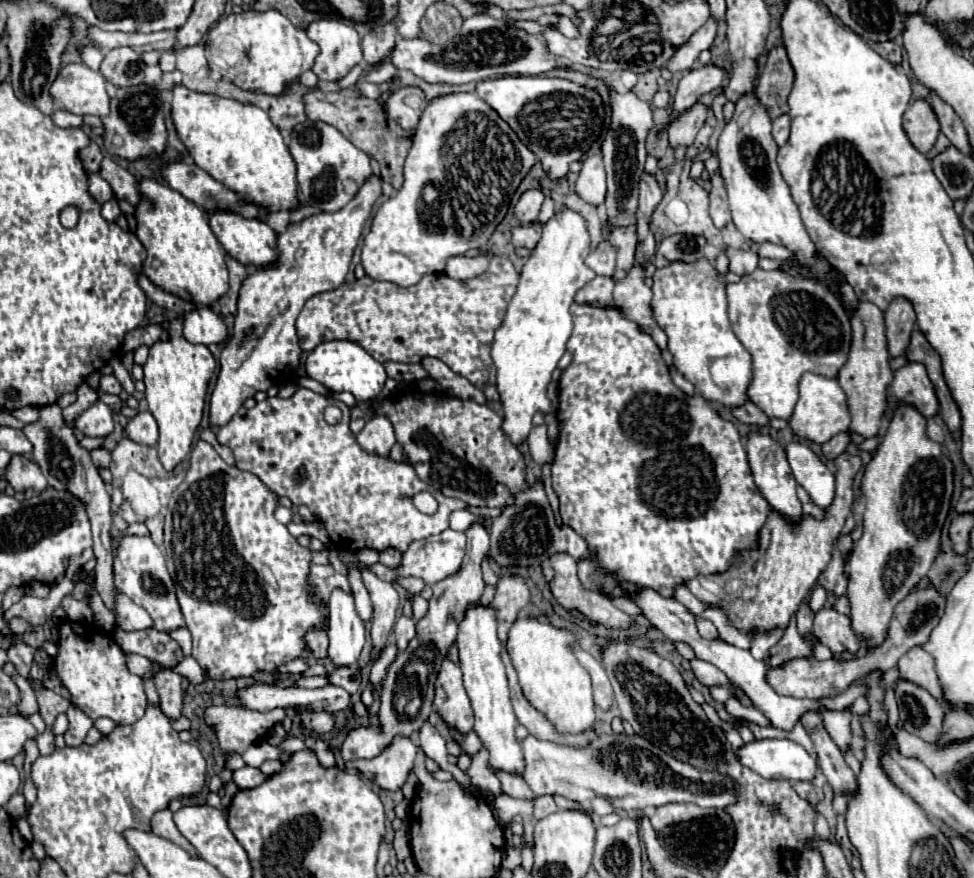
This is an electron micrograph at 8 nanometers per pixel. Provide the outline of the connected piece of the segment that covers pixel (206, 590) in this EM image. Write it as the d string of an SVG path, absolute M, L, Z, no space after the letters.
M198 440L190 456L186 478L168 504L172 524L166 526L164 548L166 566L176 584L186 628L192 634L192 656L206 668L212 680L240 676L254 676L260 682L274 680L278 666L304 652L302 634L322 622L320 610L310 602L310 550L300 546L286 526L274 518L276 506L276 494L272 494L260 478L252 472L228 466L208 442Z

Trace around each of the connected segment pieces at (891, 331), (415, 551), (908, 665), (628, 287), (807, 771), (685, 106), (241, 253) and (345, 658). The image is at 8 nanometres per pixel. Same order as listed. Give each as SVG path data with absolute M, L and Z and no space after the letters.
M896 298L890 302L888 310L884 312L884 324L886 324L886 338L888 338L888 352L892 358L902 356L904 350L910 344L910 334L914 330L916 314L908 300Z
M448 528L448 530L444 530L444 532L436 534L436 536L428 536L428 538L424 538L424 540L412 542L412 544L408 546L408 550L404 552L404 556L402 556L402 566L400 566L400 570L388 570L388 568L386 568L384 564L380 564L380 562L376 562L376 564L372 564L372 566L362 564L362 562L356 560L356 556L354 556L352 552L344 552L344 550L338 552L338 556L340 556L340 560L342 560L346 566L354 566L354 568L358 568L360 572L362 572L362 570L372 570L380 580L386 580L386 582L394 582L396 576L416 576L416 578L422 578L426 584L436 584L436 582L440 582L440 580L444 580L444 578L448 578L448 576L452 576L452 574L458 572L458 568L460 568L460 564L462 564L462 558L464 558L464 552L466 552L466 534Z
M920 646L908 650L900 660L898 660L898 670L900 670L900 678L908 680L924 690L928 690L938 702L942 702L944 706L952 708L952 704L946 702L944 698L944 688L936 676L934 670L934 658L924 652Z
M632 264L626 278L618 280L614 284L614 306L618 306L628 320L640 324L642 330L646 330L654 342L664 350L666 348L666 334L652 318L652 290L644 284L644 266Z
M792 740L752 742L740 748L738 754L744 766L768 780L814 780L820 770L816 754L810 754L804 746Z
M714 64L688 70L678 82L678 90L670 108L670 122L680 118L684 112L688 112L704 94L718 88L722 78L724 78L724 72Z
M216 210L208 214L208 224L220 244L226 248L226 252L242 262L242 264L252 264L252 266L266 266L268 262L276 260L276 232L262 220L256 218L244 218L242 214L228 212L228 210Z
M334 590L328 602L328 658L336 666L350 666L358 662L366 630L364 622L356 614L354 596L342 590Z

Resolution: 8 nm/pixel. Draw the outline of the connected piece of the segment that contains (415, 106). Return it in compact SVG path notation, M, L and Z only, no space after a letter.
M406 86L390 96L390 100L386 102L386 112L404 130L414 130L426 104L428 100L424 98L424 92L420 88Z

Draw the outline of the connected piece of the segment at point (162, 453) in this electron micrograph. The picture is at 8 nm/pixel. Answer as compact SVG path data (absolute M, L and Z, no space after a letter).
M176 318L168 326L170 340L156 342L150 348L150 356L144 364L144 384L148 410L158 422L158 458L162 466L170 472L174 470L190 452L194 434L202 422L208 382L216 370L216 360L206 346L190 344L182 338L182 320Z

